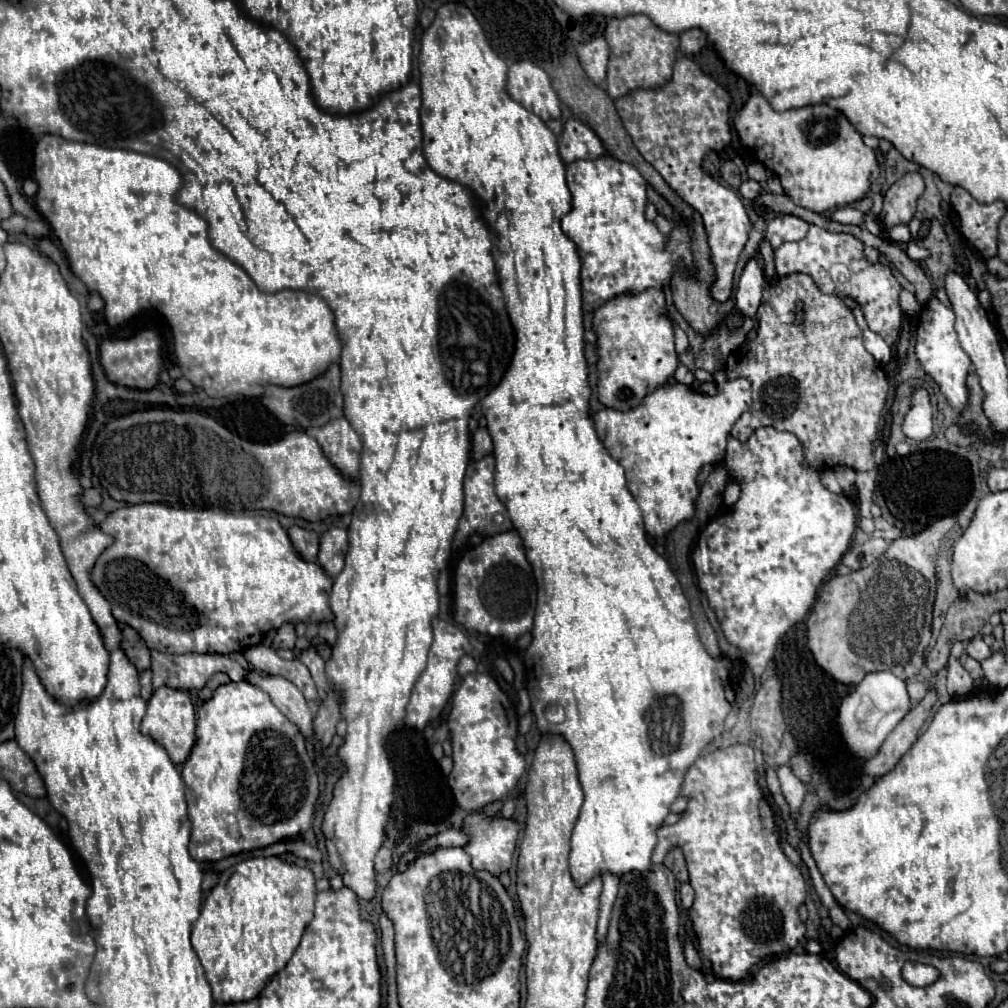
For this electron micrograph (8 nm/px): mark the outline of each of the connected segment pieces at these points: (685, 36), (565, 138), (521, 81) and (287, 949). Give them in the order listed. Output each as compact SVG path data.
M688 29L680 35L680 51L686 55L698 53L706 45L706 35L700 29Z
M578 119L566 121L564 133L558 139L558 147L564 163L578 159L596 159L606 153L594 131L588 125L582 125Z
M518 61L508 71L508 93L514 101L538 115L542 121L560 119L560 99L544 69L532 61Z
M256 857L234 865L220 875L216 887L208 893L200 917L192 925L192 947L198 953L206 979L212 987L214 1003L240 1003L260 995L264 985L290 961L306 925L314 917L314 875L308 867L296 867L278 857Z

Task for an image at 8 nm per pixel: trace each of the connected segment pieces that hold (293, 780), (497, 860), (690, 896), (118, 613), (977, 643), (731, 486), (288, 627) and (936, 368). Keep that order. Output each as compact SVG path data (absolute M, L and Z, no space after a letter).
M238 681L238 683L228 683L228 685L220 685L212 697L200 707L198 711L198 721L196 721L196 745L192 747L192 753L188 757L188 761L182 767L182 779L186 783L186 801L188 801L188 819L192 825L192 833L190 833L190 855L194 861L202 863L202 861L220 861L228 855L236 855L240 851L246 849L254 849L254 847L266 847L272 843L278 843L282 839L292 839L300 833L304 833L310 823L312 823L312 815L314 815L314 805L318 799L318 777L314 771L314 763L312 763L312 755L306 749L306 739L300 733L300 729L288 721L270 701L270 697L256 685L250 685L246 681Z
M470 813L464 817L464 831L468 835L468 843L464 845L464 851L472 859L474 869L484 869L492 875L500 875L510 869L512 865L512 853L516 849L516 837L518 837L518 821L514 819L490 819L486 813Z
M683 883L679 889L679 898L685 910L690 909L694 901L694 890L689 883Z
M138 503L138 505L126 505L126 507L120 507L120 509L114 509L112 513L106 515L106 519L104 519L102 523L98 523L98 527L100 527L104 533L112 535L112 537L114 537L114 543L112 543L108 549L104 549L104 553L96 559L96 563L94 563L92 571L90 571L90 579L92 579L92 583L96 585L96 589L108 599L108 603L110 603L110 607L112 607L112 615L114 615L114 619L116 619L118 623L126 623L126 625L130 625L132 629L136 629L138 635L146 641L146 645L148 645L150 649L158 649L158 651L162 651L162 653L234 653L234 651L242 653L242 651L246 651L248 647L254 647L254 645L262 643L264 635L266 635L270 629L278 629L284 621L292 621L294 625L300 623L300 621L304 621L304 623L314 623L314 621L332 621L332 611L330 611L330 605L328 605L328 597L330 597L332 581L328 579L328 575L324 573L324 569L322 569L318 563L308 563L308 561L304 561L304 559L294 551L294 547L292 547L292 543L290 543L286 531L284 531L284 529L280 527L280 523L268 513L252 510L232 511L228 509L210 509L210 507L190 509L185 507L170 507L170 505L164 505L164 503Z
M974 637L974 639L968 643L966 653L968 653L970 657L978 659L978 661L984 661L984 659L988 659L988 657L992 655L990 647L988 647L988 645L982 641L982 637Z
M728 481L726 489L724 489L724 503L726 503L726 505L734 505L734 503L738 501L738 497L740 497L740 487L738 487L738 483Z
M284 623L276 635L274 635L274 641L272 641L272 647L278 649L278 647L284 647L284 649L294 649L294 643L296 643L296 629L292 623Z
M936 297L928 301L922 315L926 317L920 321L920 331L916 339L916 357L920 367L926 375L934 379L934 383L942 389L942 395L946 397L946 403L960 415L968 403L968 387L966 387L966 375L970 369L970 357L964 353L964 349L958 343L956 331L954 331L954 311L946 305L942 305Z

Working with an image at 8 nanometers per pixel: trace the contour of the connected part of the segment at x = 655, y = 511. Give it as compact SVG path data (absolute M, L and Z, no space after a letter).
M716 373L718 395L714 397L676 383L660 387L634 409L600 409L592 417L600 441L624 467L628 489L640 505L646 533L652 537L662 537L678 523L694 517L696 497L700 493L696 483L700 469L724 459L732 425L752 405L750 381L728 381L722 373Z

